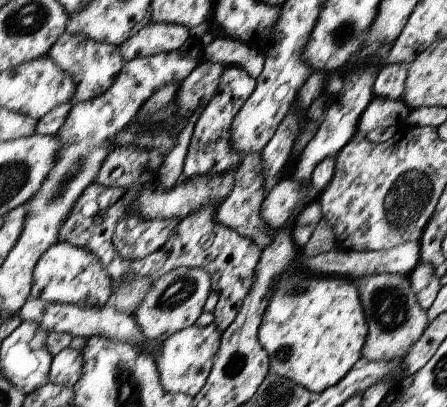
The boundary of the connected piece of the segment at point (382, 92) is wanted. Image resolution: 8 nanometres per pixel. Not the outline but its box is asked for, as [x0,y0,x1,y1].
[372,63,407,100]

